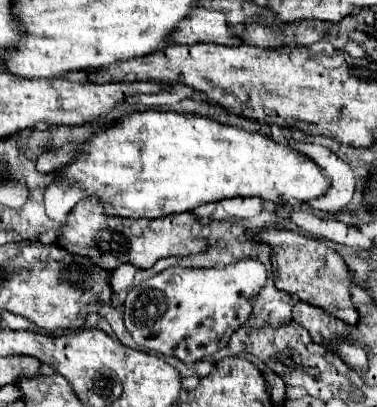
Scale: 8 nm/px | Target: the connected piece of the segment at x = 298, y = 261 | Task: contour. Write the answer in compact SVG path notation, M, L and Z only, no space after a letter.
M264 230L256 238L272 246L272 268L276 288L296 294L308 304L324 308L326 312L344 320L346 324L356 324L360 320L358 310L350 298L350 270L344 258L336 250L326 246L324 240L310 238L292 230Z

